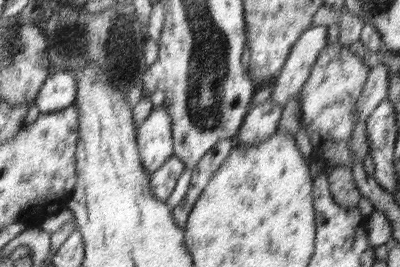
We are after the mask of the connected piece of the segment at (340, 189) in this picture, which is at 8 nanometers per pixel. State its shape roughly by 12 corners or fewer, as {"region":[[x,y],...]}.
{"region":[[349,166],[328,174],[329,191],[343,208],[357,206],[361,193]]}

